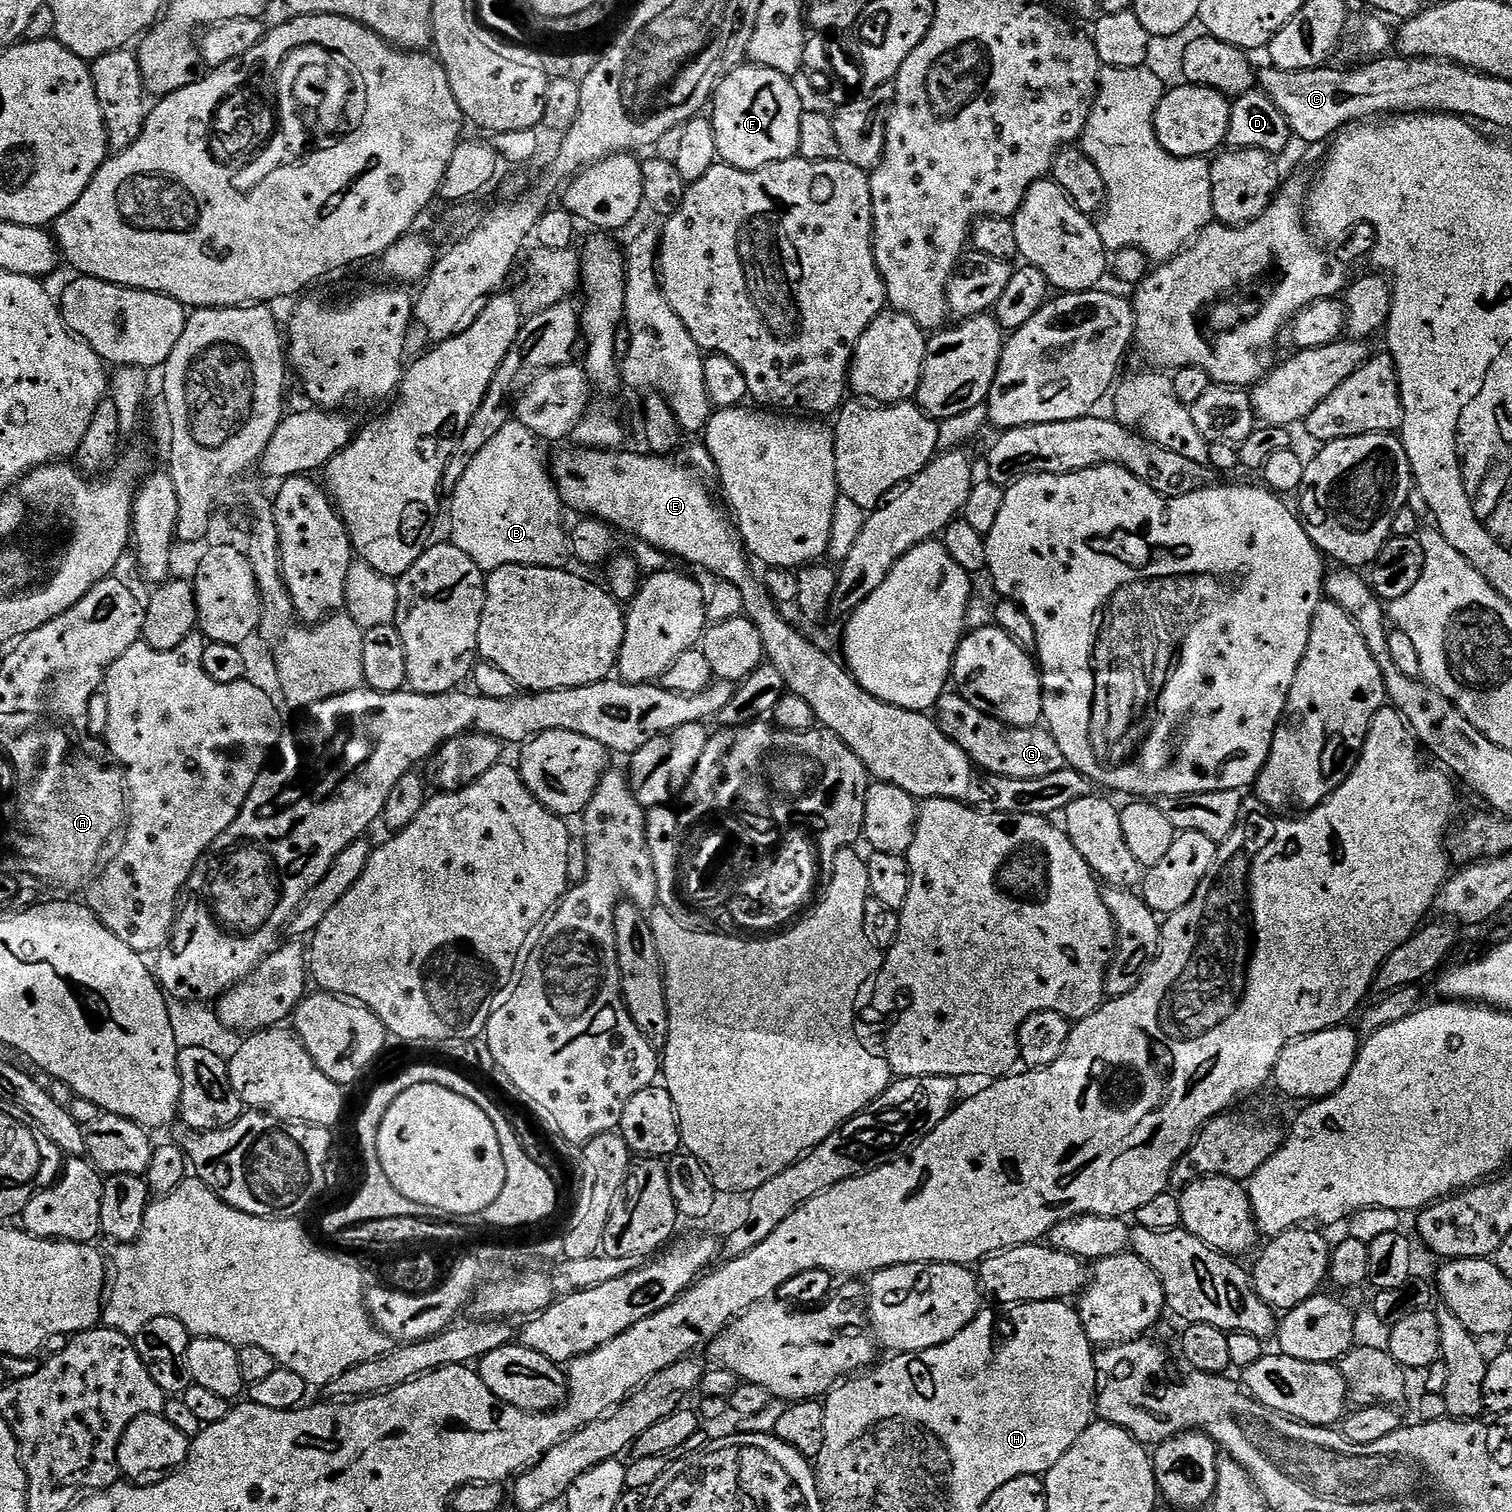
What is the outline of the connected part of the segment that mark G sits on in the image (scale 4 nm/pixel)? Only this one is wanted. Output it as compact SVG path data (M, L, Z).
M955 690L945 691L940 697L934 719L977 769L985 768L985 773L1006 778L1046 778L1046 774L1054 774L1054 770L1066 766L1062 750L1058 750L1058 742L1047 727L1011 728L982 710L974 710Z

